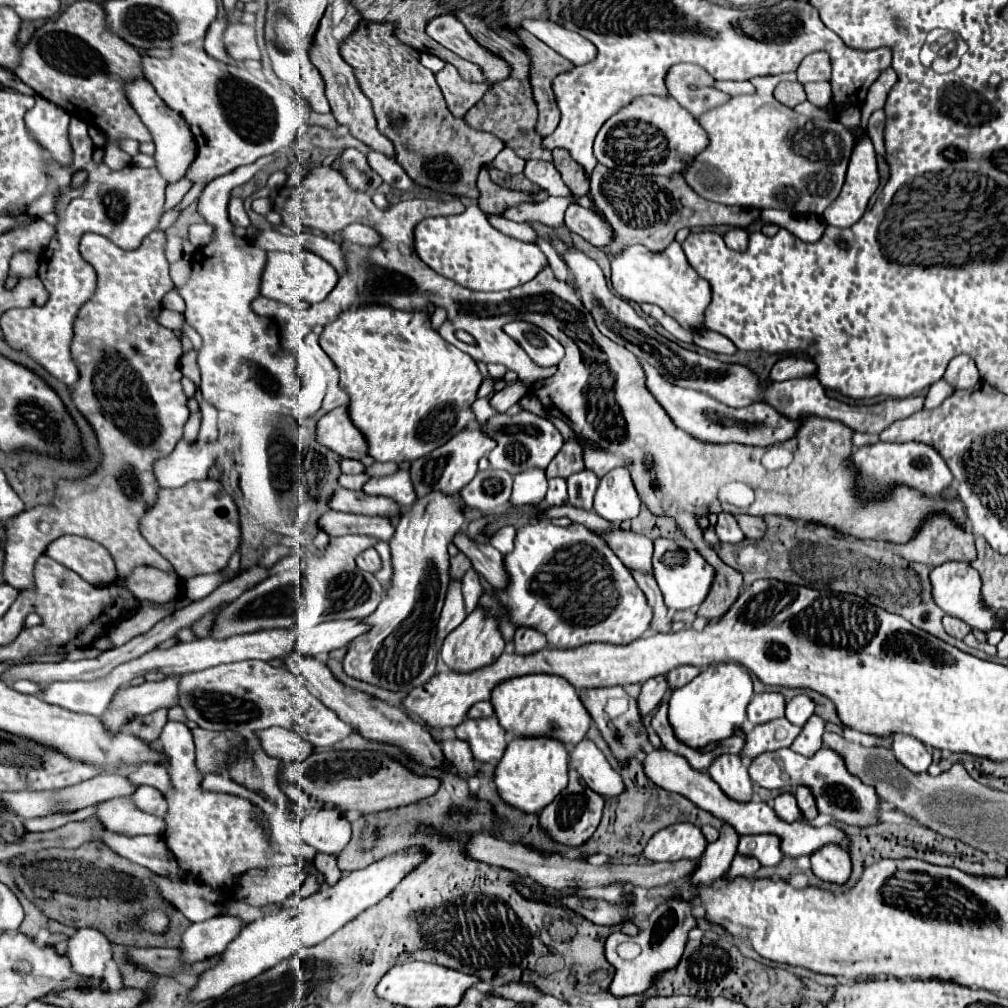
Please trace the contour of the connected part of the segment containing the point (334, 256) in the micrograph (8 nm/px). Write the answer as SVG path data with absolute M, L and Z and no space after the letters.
M303 233L303 239L305 239L305 247L309 251L313 251L315 255L323 257L325 261L329 261L339 273L345 271L345 265L343 265L343 249L339 245L331 243L325 237L313 235L313 233Z

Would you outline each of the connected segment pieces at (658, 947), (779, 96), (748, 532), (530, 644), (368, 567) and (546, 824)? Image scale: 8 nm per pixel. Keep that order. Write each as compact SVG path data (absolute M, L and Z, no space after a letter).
M673 895L663 905L659 905L651 913L649 925L643 931L639 931L639 935L629 937L633 943L637 943L641 947L641 953L635 959L631 959L631 961L621 959L617 955L617 951L615 951L617 943L613 943L613 935L607 939L607 945L605 945L607 953L605 955L607 955L607 961L615 967L615 977L613 977L613 981L611 981L609 989L607 989L611 995L615 995L615 997L641 995L657 981L657 977L661 973L671 971L671 969L675 969L679 965L683 949L685 949L685 943L687 943L687 933L697 927L697 919L693 915L693 907L695 907L693 897L685 899L685 897L679 897L679 895Z
M787 81L787 83L779 83L775 87L775 99L787 107L795 107L799 103L805 101L805 91L803 85L799 81Z
M737 515L737 523L747 539L761 539L767 531L767 523L763 517L751 517L751 515Z
M519 627L515 631L515 653L527 655L527 653L537 653L539 649L545 649L545 647L547 647L547 641L539 631L527 629L527 627Z
M367 549L363 553L357 555L357 565L363 569L363 571L369 571L369 573L375 573L381 565L381 559L379 559L379 553L375 549Z
M569 771L569 785L567 789L555 797L553 803L549 803L541 815L539 815L539 827L551 835L555 843L569 845L569 847L579 847L585 841L591 839L595 829L599 827L601 821L601 811L603 811L603 797L597 793L591 793L587 785L583 785L583 779L579 777L577 771Z

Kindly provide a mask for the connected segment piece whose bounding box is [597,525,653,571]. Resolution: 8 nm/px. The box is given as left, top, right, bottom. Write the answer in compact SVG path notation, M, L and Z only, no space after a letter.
M613 525L607 533L597 533L623 561L629 569L647 569L651 571L651 555L653 555L653 541L645 535L639 535L631 529L621 529Z

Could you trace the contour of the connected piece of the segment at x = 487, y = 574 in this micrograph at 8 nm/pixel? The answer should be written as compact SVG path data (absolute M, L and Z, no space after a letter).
M463 529L455 533L453 543L461 553L465 553L471 559L473 569L479 571L495 589L503 589L507 585L503 555L493 545L477 543L477 541L469 539Z

